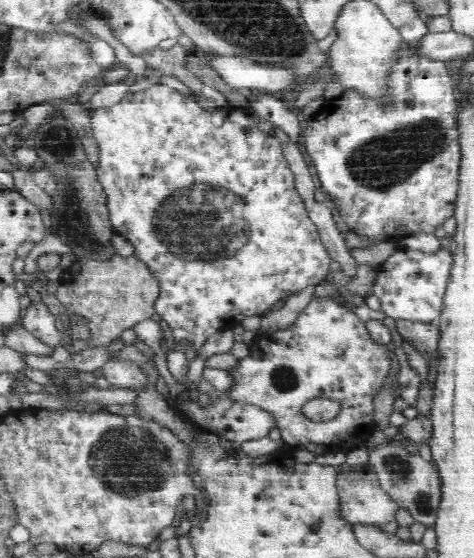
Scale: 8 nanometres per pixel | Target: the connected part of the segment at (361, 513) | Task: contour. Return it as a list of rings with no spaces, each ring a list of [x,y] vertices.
[[[368,463],[350,466],[337,475],[339,516],[356,525],[373,525],[386,533],[396,533],[399,525],[395,519],[399,505],[381,488],[373,467]]]

